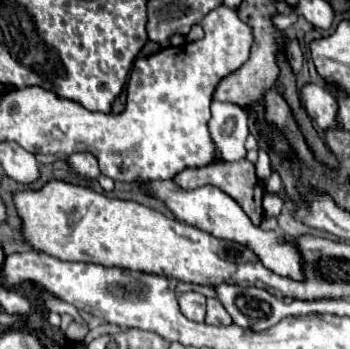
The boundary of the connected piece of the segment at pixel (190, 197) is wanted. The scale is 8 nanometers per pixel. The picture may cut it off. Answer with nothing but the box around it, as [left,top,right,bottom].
[147,180,305,282]

